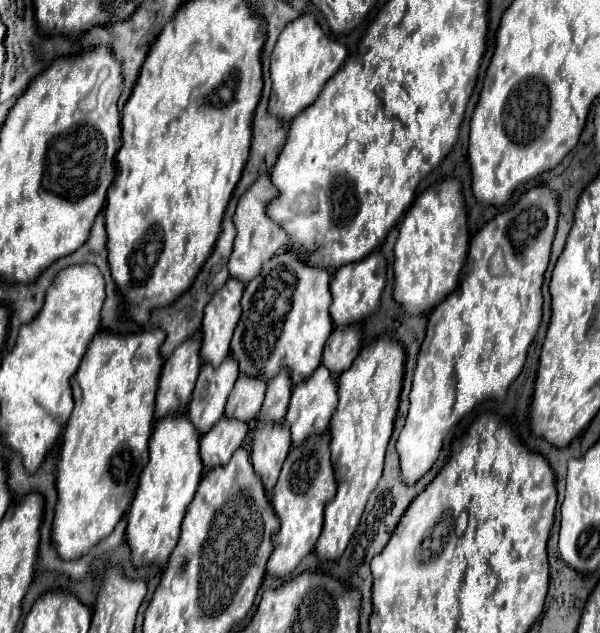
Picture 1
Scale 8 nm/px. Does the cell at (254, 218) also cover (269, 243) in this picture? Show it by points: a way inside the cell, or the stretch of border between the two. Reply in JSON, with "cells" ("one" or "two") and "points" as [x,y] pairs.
{"cells":"one","points":[[264,227]]}

